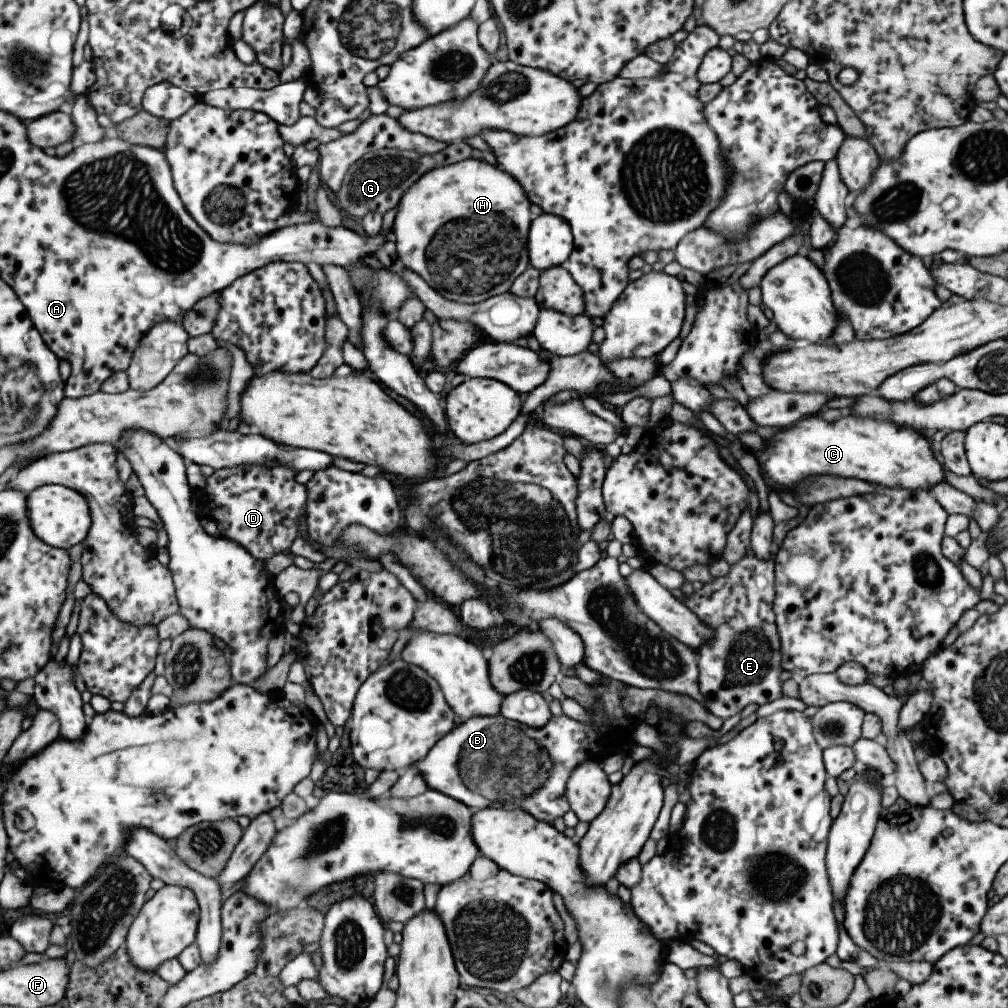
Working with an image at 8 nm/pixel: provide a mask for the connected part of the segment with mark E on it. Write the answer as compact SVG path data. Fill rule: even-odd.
M747 548L745 556L736 564L730 565L728 574L714 577L702 588L683 596L682 602L694 614L714 629L715 637L704 643L698 650L701 654L699 666L700 700L714 716L728 720L730 716L742 712L748 704L768 704L783 696L780 682L781 644L779 630L775 623L773 600L775 599L774 557L759 559L752 548Z

